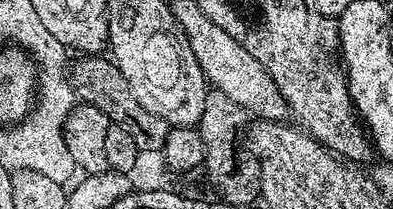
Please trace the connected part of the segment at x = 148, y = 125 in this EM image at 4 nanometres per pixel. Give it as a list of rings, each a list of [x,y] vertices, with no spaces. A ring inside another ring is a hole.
[[[78,56],[75,57],[78,58],[75,62],[73,59],[69,63],[68,77],[75,99],[100,108],[100,112],[104,112],[104,116],[108,116],[110,123],[124,128],[125,132],[131,134],[136,142],[136,148],[140,152],[161,151],[171,126],[164,120],[160,120],[160,116],[148,112],[148,108],[144,108],[144,104],[140,104],[140,100],[136,100],[136,96],[132,96],[132,88],[128,88],[128,80],[124,80],[120,68],[115,66],[109,57],[102,57],[106,56]]]

